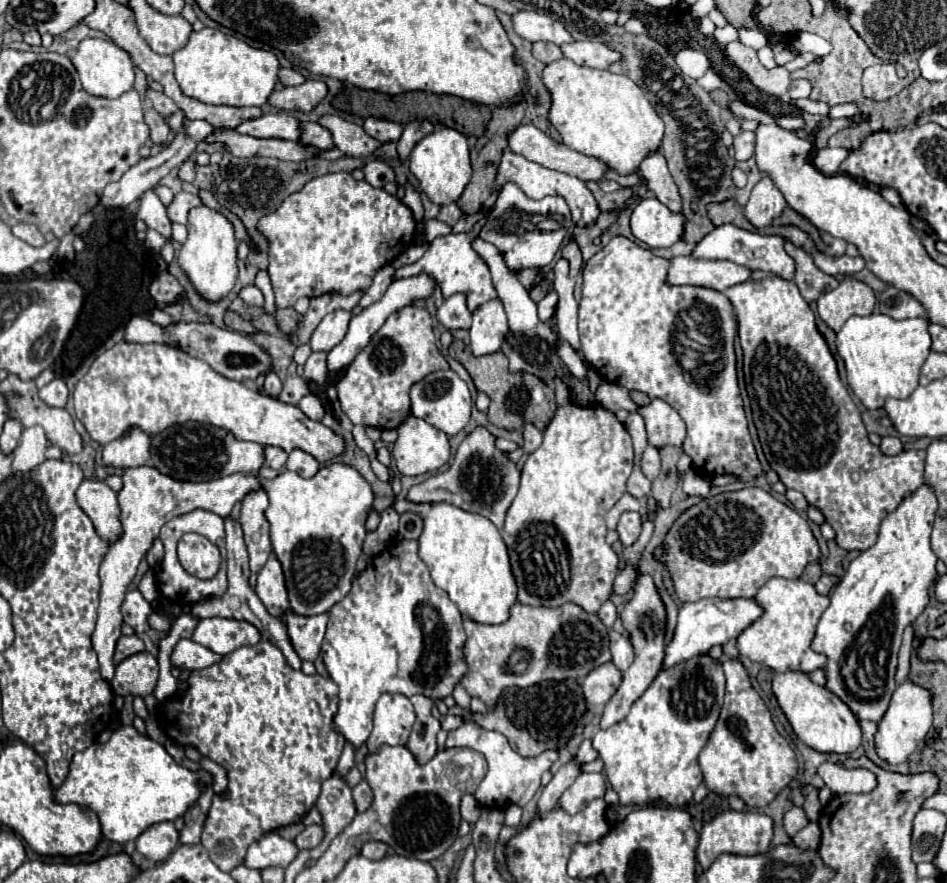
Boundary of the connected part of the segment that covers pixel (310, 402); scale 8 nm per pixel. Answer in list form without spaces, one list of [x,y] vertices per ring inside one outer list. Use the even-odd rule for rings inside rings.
[[[305,395],[305,397],[301,399],[301,403],[299,403],[299,409],[301,409],[309,419],[313,419],[313,421],[319,421],[319,419],[325,415],[323,405],[321,405],[321,401],[319,401],[315,395]]]

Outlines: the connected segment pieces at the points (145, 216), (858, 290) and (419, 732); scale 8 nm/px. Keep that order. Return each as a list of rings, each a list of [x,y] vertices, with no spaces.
[[[149,189],[139,199],[139,211],[137,217],[147,225],[147,229],[155,229],[165,237],[171,237],[171,221],[165,213],[165,205],[159,201],[159,197]]]
[[[845,277],[841,285],[833,291],[823,293],[817,299],[817,313],[835,333],[845,325],[853,315],[871,315],[875,307],[875,293],[869,285]]]
[[[413,695],[411,703],[417,713],[417,721],[413,725],[411,737],[407,741],[407,747],[419,757],[419,761],[427,761],[427,757],[433,757],[437,749],[437,731],[441,729],[439,721],[431,715],[431,709],[435,707],[435,701],[425,695]]]

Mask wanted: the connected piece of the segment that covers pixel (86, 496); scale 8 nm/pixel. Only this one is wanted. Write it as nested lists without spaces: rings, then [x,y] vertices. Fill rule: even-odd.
[[[83,479],[77,489],[77,503],[79,507],[91,517],[95,531],[105,541],[115,541],[119,537],[119,505],[117,493],[107,487],[103,481]]]

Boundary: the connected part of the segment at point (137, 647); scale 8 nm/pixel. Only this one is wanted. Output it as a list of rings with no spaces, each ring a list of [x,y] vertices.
[[[121,635],[121,639],[117,641],[117,649],[115,649],[115,665],[119,665],[123,659],[127,659],[143,649],[145,649],[145,645],[137,635],[131,635],[131,637]]]

